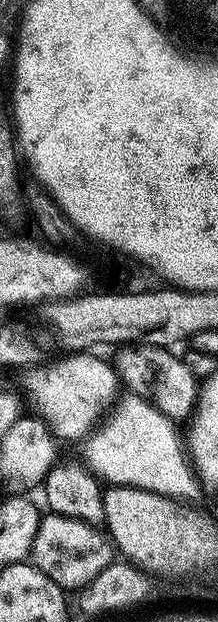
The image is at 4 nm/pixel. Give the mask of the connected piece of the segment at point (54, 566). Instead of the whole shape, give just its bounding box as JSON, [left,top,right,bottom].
[30,513,114,590]

